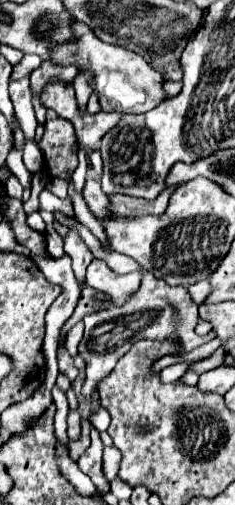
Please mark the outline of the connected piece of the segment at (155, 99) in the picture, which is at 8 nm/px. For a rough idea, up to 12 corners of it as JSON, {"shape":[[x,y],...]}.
{"shape":[[83,21],[51,61],[93,75],[103,111],[145,113],[167,95],[141,55]]}

